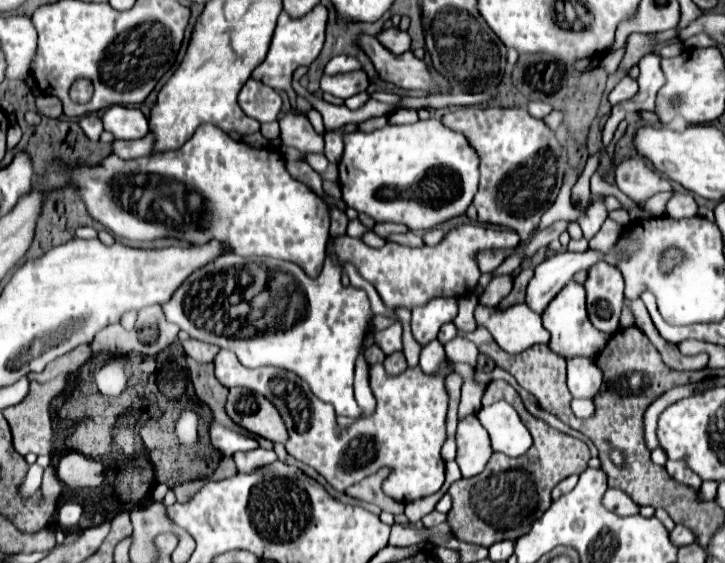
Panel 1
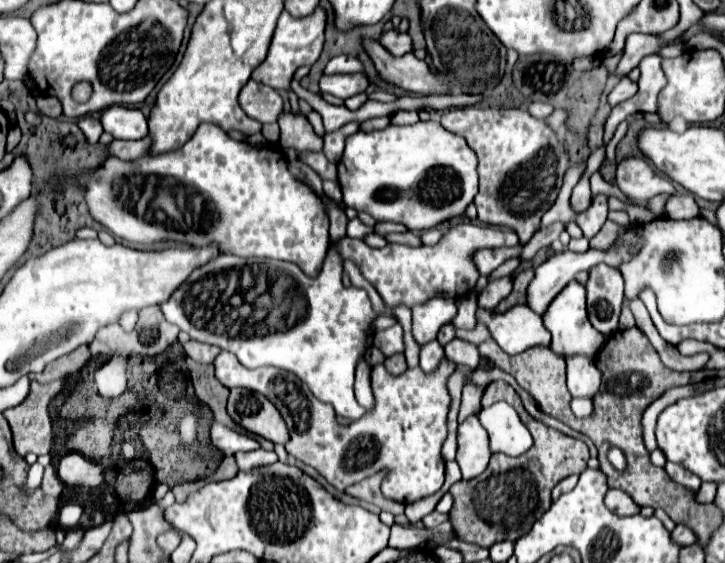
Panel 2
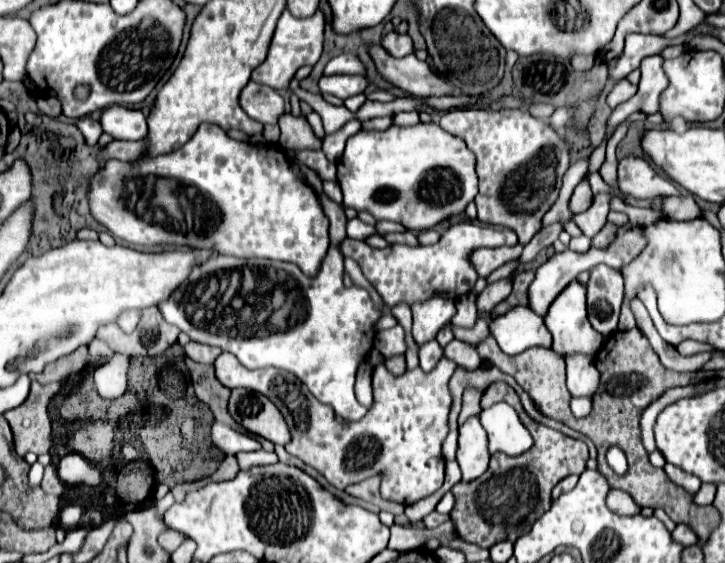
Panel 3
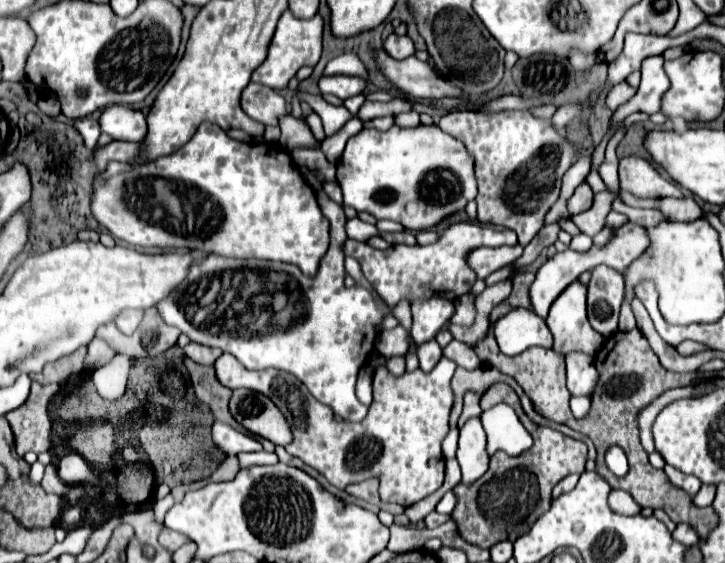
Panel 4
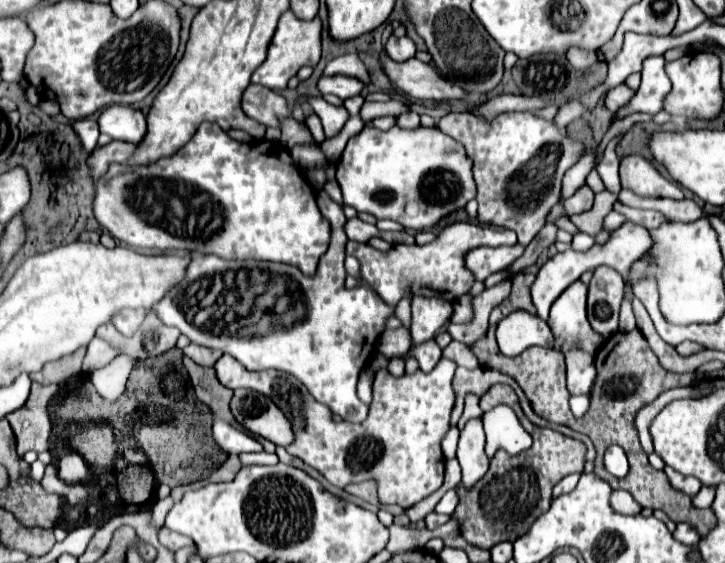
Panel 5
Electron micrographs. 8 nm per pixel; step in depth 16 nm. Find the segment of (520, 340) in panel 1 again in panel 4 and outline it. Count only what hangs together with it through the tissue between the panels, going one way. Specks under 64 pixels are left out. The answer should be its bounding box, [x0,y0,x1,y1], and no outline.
[490,308,553,356]

